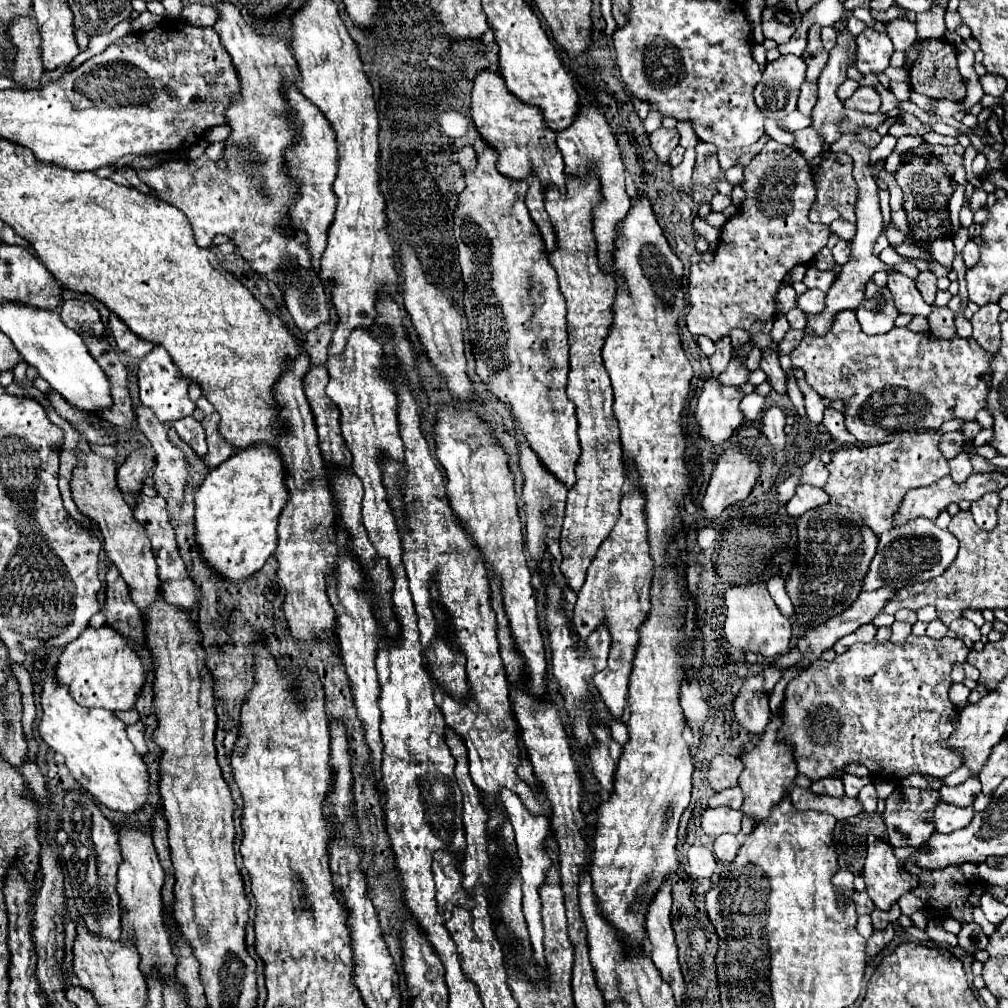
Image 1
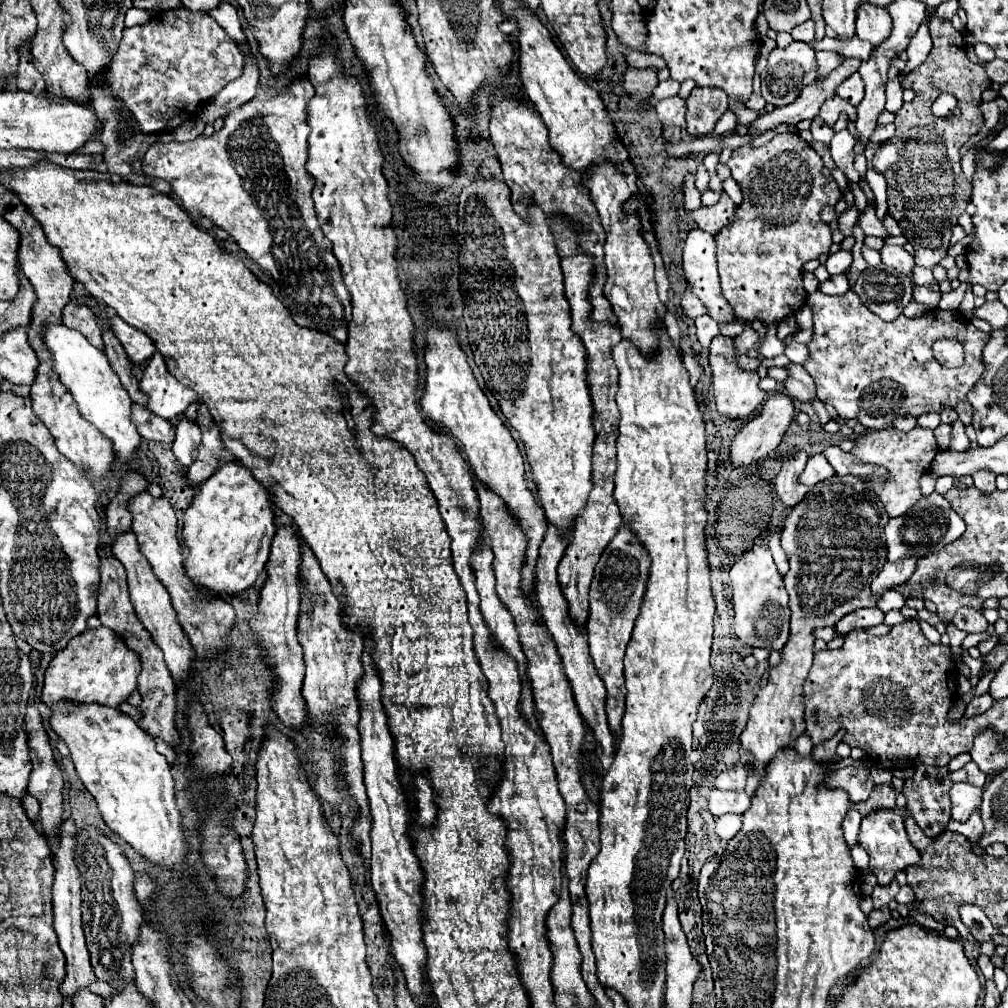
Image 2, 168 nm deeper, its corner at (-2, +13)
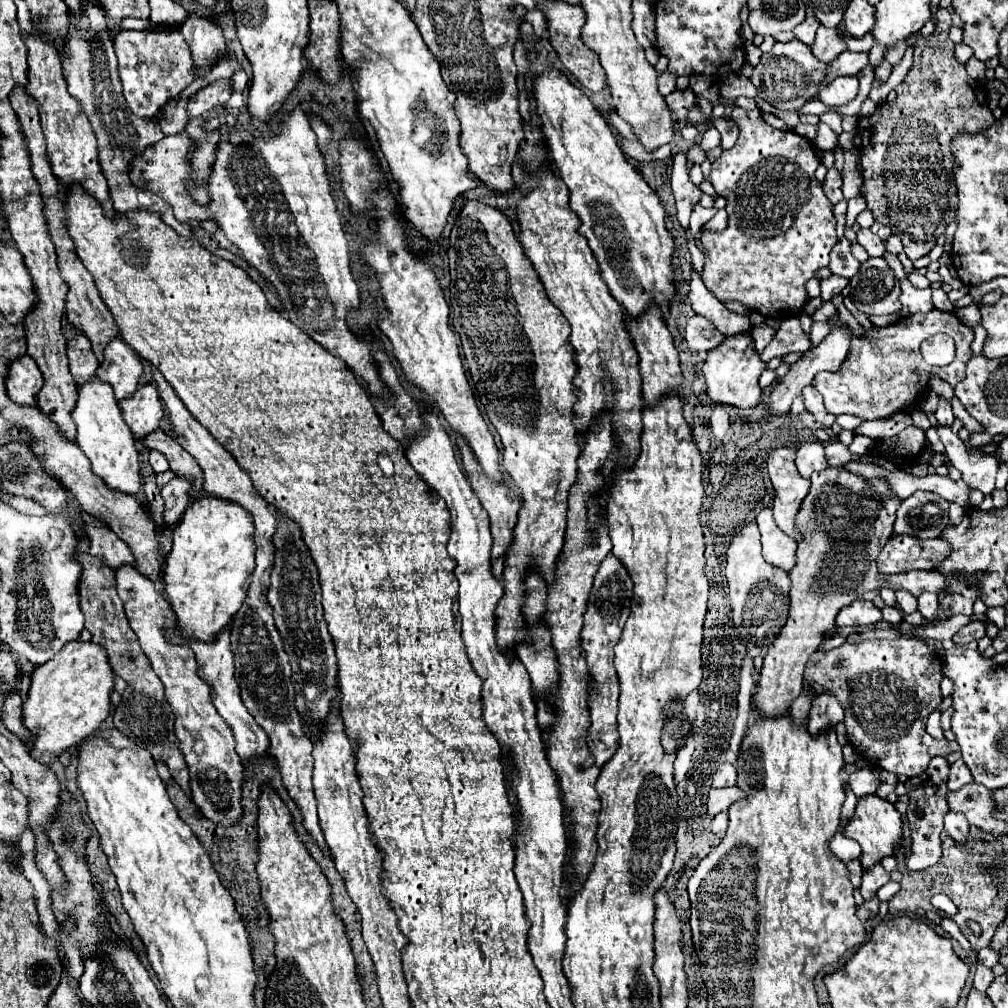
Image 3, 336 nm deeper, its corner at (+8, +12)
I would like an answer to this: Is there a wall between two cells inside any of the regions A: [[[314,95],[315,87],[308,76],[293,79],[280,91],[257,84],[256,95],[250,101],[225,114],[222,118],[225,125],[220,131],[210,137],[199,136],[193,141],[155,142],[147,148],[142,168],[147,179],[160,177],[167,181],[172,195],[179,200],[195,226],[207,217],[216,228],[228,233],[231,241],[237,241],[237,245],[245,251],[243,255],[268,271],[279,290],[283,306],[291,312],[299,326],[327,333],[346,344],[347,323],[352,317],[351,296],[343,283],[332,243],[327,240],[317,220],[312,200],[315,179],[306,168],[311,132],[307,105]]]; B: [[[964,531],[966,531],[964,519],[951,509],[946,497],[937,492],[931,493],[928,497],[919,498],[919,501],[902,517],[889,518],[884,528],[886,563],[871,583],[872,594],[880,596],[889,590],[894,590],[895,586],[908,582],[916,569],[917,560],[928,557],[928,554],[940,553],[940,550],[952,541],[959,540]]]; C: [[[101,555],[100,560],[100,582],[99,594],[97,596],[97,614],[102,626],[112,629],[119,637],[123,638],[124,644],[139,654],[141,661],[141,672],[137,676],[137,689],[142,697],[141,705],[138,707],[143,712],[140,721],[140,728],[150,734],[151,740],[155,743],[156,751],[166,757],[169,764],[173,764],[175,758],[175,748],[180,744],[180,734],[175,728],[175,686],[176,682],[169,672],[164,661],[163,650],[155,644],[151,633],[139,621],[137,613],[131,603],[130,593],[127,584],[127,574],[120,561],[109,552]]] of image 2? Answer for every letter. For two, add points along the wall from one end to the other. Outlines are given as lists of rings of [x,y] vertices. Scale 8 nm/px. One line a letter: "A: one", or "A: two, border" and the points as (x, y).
A: one
B: two, border (917, 559), (914, 556), (907, 555), (900, 560), (886, 562)
C: two, border (150, 734), (159, 736), (174, 748)

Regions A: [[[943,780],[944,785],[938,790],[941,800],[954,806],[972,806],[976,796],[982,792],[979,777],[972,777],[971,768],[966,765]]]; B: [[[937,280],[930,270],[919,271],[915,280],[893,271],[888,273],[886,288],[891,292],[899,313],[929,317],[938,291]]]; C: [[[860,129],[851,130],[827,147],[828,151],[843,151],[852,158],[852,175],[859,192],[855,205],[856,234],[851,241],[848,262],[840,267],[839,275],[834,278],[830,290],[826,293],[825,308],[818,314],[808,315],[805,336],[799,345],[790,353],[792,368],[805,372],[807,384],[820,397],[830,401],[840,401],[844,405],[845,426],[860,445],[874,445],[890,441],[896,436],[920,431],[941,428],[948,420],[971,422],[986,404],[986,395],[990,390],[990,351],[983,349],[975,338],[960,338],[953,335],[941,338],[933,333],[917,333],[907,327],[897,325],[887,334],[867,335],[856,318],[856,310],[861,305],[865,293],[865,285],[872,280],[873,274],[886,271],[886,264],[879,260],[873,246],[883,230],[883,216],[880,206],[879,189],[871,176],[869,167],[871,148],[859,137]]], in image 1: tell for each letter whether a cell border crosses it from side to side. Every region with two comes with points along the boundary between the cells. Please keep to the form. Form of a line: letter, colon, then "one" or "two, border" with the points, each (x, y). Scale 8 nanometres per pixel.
A: two, border (971, 777), (956, 785), (944, 785)
B: two, border (915, 280), (916, 289), (931, 304)
C: two, border (855, 311), (840, 309), (833, 316), (827, 330), (821, 333), (805, 333)

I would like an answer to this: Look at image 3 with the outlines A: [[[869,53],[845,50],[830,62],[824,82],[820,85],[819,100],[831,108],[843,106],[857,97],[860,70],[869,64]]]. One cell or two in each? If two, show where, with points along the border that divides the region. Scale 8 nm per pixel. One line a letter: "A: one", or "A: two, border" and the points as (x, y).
A: two, border (855, 75), (848, 74), (834, 77), (820, 88)

